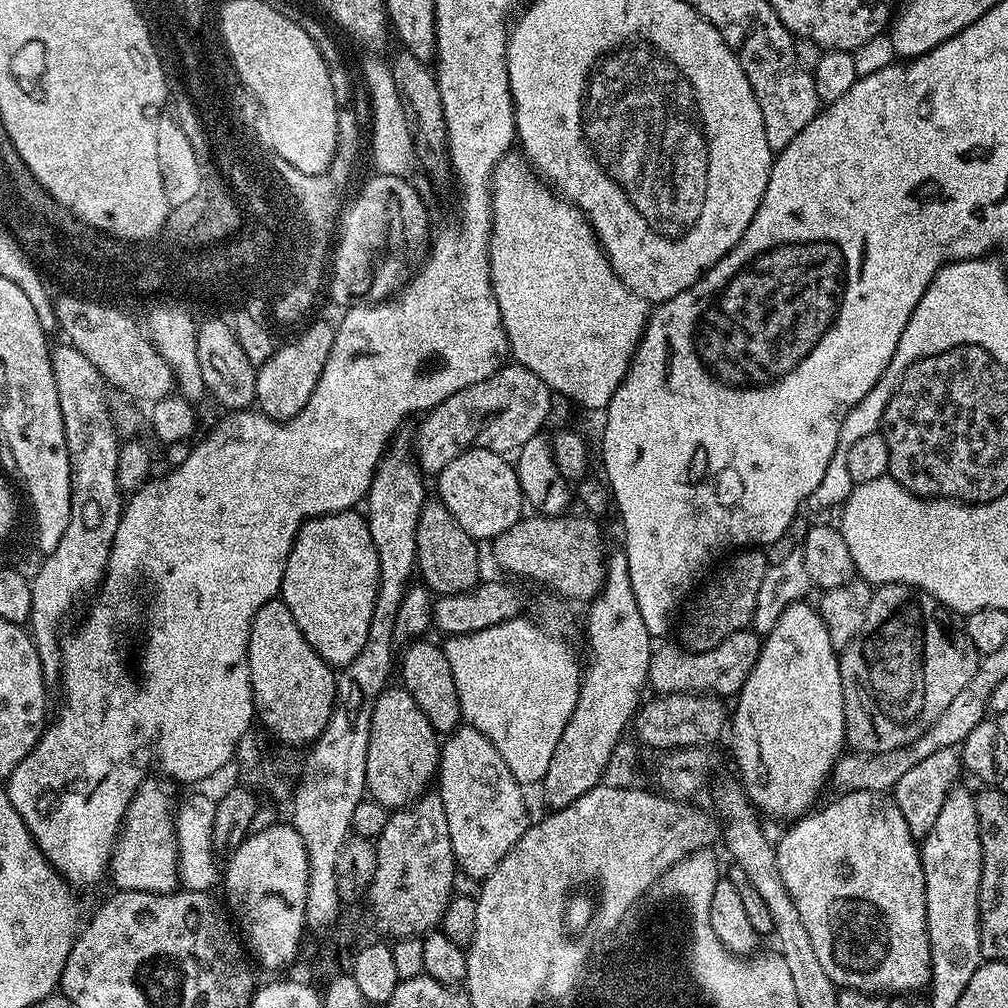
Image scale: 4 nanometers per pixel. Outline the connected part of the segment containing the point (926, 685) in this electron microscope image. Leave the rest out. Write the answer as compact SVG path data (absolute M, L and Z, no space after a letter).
M882 584L873 591L866 610L866 622L862 622L862 630L858 630L858 634L839 653L840 677L844 691L844 739L851 751L877 756L882 752L893 752L914 743L934 726L934 722L938 722L938 718L946 710L946 706L950 706L950 702L954 702L954 698L958 698L962 686L966 686L966 682L972 680L973 674L976 673L978 653L967 638L961 638L959 635L956 637L952 633L951 626L944 621L944 615L946 615L945 609L936 603L933 596L926 594L921 588L911 588L909 584Z

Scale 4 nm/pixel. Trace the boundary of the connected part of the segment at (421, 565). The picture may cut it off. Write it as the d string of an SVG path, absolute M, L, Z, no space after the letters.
M439 498L425 499L416 531L416 566L419 579L429 592L437 597L454 596L481 583L480 552L476 548L479 548L477 541L454 522L454 514L446 510Z

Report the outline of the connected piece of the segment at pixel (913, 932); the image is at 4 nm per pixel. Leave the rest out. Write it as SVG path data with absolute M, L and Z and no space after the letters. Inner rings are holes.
M851 792L836 796L833 801L795 821L780 844L778 840L775 845L782 882L786 882L790 898L794 898L818 963L841 989L855 988L873 994L916 994L912 992L927 989L932 983L932 959L921 845L910 834L910 826L906 826L895 799L878 792Z

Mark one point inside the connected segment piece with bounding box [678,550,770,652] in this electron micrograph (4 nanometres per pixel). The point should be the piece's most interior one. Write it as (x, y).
(726, 605)

